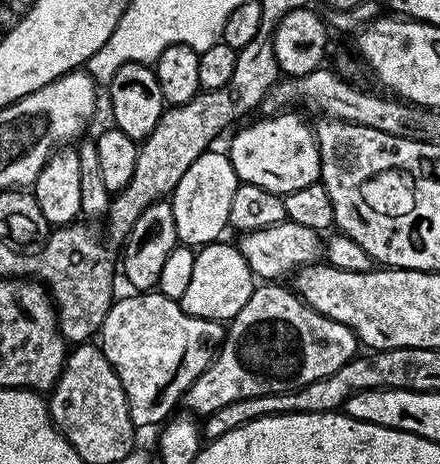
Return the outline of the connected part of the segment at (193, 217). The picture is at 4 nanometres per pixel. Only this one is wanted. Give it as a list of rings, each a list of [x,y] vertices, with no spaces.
[[[210,150],[204,152],[191,166],[187,174],[179,178],[171,197],[175,214],[175,230],[178,241],[185,246],[204,246],[216,244],[222,239],[221,231],[229,228],[231,198],[235,194],[239,181],[224,151]]]

